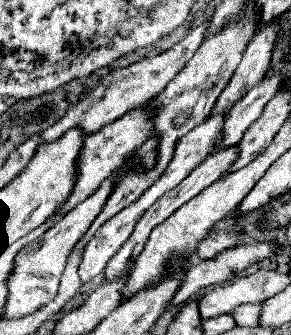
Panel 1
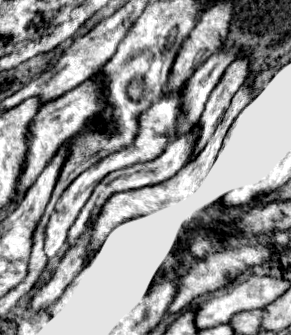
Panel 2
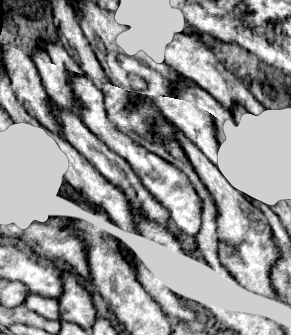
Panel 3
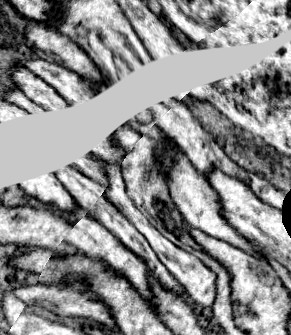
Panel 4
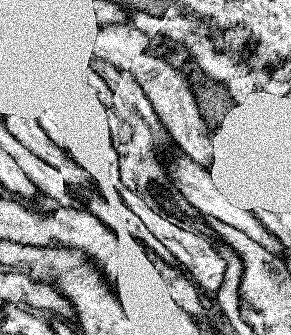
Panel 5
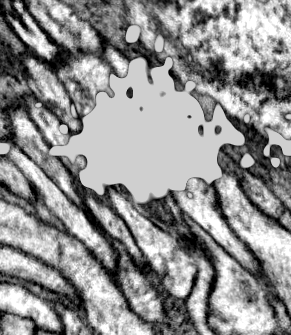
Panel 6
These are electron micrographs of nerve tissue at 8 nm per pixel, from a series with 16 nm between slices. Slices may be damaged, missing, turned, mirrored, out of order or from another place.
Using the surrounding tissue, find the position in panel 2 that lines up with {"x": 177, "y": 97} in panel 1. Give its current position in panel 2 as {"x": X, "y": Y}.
{"x": 129, "y": 62}

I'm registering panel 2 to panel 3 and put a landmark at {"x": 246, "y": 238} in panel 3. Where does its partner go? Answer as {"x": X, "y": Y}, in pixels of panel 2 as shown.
{"x": 1, "y": 254}

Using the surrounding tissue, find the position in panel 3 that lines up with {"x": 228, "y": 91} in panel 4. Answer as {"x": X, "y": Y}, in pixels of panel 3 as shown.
{"x": 260, "y": 26}

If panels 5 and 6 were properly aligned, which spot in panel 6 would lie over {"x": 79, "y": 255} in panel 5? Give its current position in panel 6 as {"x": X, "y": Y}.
{"x": 80, "y": 247}

